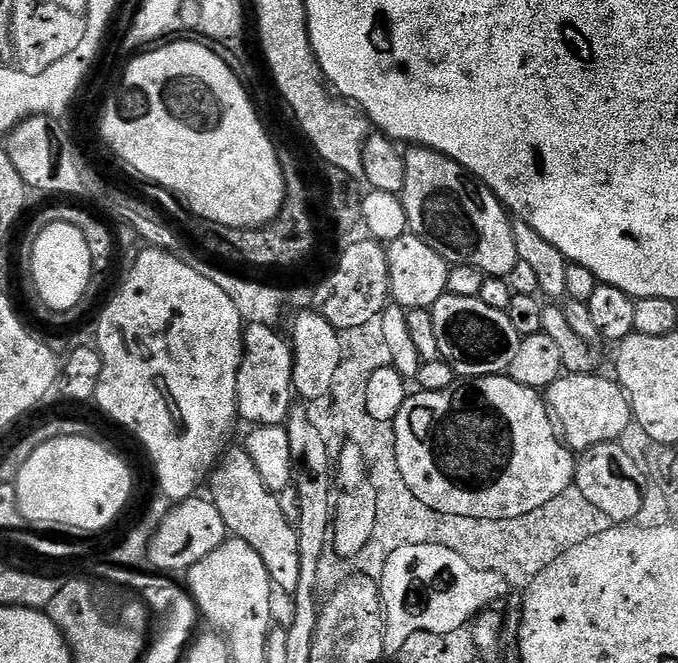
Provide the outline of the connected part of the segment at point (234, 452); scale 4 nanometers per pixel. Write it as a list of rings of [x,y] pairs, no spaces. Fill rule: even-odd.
[[[229,447],[222,455],[216,467],[209,473],[209,497],[217,506],[228,531],[237,539],[254,547],[258,556],[266,565],[272,585],[279,591],[292,596],[298,588],[300,579],[300,554],[297,529],[286,518],[279,502],[280,498],[268,489],[254,460],[245,447]]]

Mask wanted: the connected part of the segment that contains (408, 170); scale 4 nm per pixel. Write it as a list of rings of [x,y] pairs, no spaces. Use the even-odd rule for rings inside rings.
[[[412,146],[403,153],[403,157],[405,181],[399,197],[406,210],[408,232],[422,238],[422,242],[426,242],[430,250],[438,250],[438,254],[442,254],[442,258],[450,266],[474,267],[480,269],[485,277],[507,278],[520,259],[518,246],[514,246],[514,220],[508,209],[500,203],[500,199],[489,188],[481,187],[458,161],[435,152],[433,148]]]

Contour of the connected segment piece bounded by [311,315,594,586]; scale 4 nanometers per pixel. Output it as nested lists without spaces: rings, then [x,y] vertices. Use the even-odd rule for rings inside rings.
[[[381,316],[370,318],[368,325],[367,328],[355,327],[354,330],[340,333],[340,364],[334,386],[331,387],[331,394],[328,397],[328,402],[331,405],[326,412],[326,416],[317,416],[316,414],[311,417],[312,424],[321,435],[326,453],[331,460],[341,456],[341,452],[347,443],[358,445],[363,450],[363,457],[366,458],[368,477],[371,478],[371,485],[374,486],[375,490],[377,517],[374,520],[374,529],[369,542],[366,542],[366,546],[354,558],[354,564],[356,564],[354,568],[357,573],[366,575],[380,583],[384,576],[384,567],[397,549],[414,544],[436,544],[438,546],[448,546],[455,553],[462,554],[471,566],[476,566],[478,570],[496,571],[504,576],[512,586],[518,586],[518,584],[527,586],[531,584],[535,576],[542,574],[542,570],[546,570],[546,566],[550,566],[550,562],[554,562],[554,558],[562,558],[562,554],[566,554],[566,550],[574,550],[574,546],[582,543],[585,536],[592,535],[594,531],[594,525],[592,525],[594,509],[590,506],[587,498],[582,498],[582,490],[578,490],[575,486],[569,488],[563,496],[550,498],[550,502],[546,502],[546,506],[538,506],[538,510],[534,510],[530,514],[522,514],[522,518],[502,518],[501,520],[467,518],[461,515],[442,514],[425,507],[415,509],[416,512],[412,516],[408,515],[408,510],[411,507],[413,508],[415,500],[410,494],[409,487],[406,486],[406,480],[398,470],[395,425],[391,421],[378,422],[376,419],[369,417],[369,411],[366,410],[365,386],[367,379],[365,377],[361,376],[355,386],[352,386],[352,374],[358,370],[356,364],[360,359],[366,360],[369,358],[372,352],[371,342],[374,342],[378,348],[384,346],[385,337],[383,337]]]

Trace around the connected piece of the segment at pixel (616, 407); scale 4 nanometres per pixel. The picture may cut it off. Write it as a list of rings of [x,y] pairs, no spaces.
[[[574,374],[559,376],[546,390],[546,403],[552,419],[562,433],[562,439],[573,453],[585,452],[599,444],[619,441],[620,435],[633,422],[632,404],[623,386],[611,375]]]

